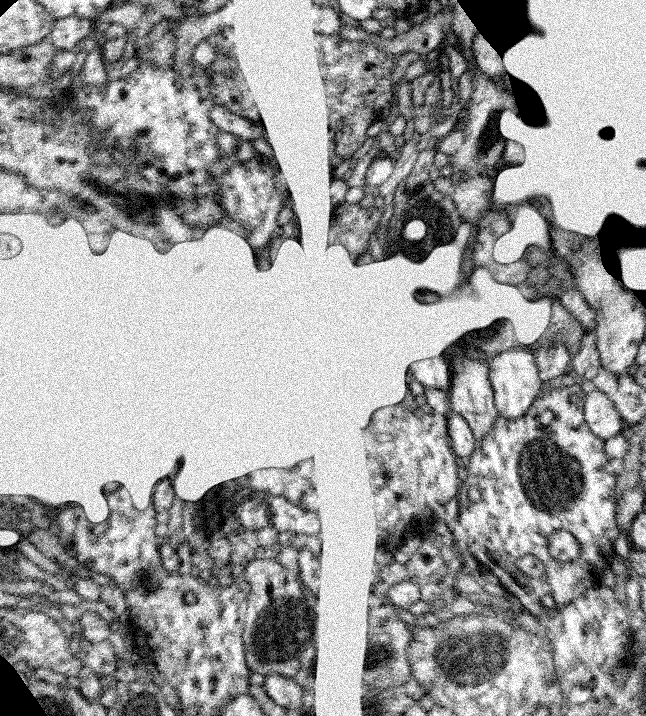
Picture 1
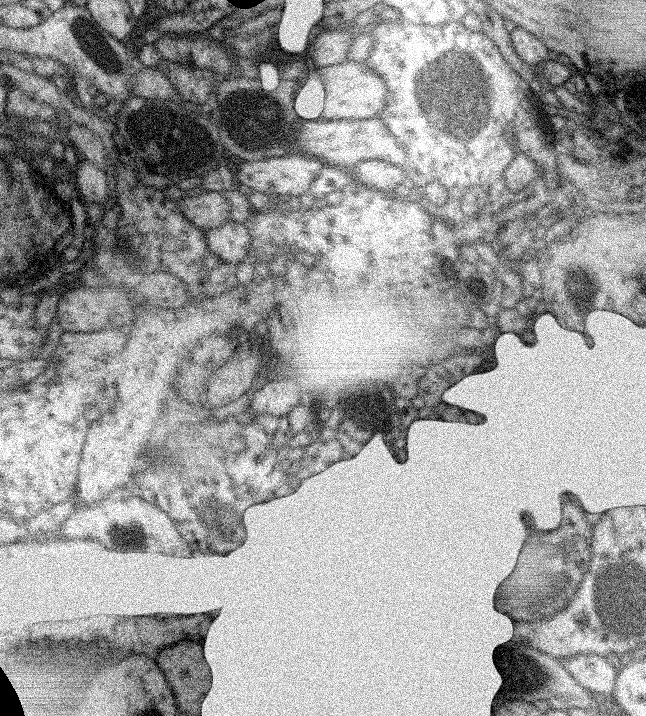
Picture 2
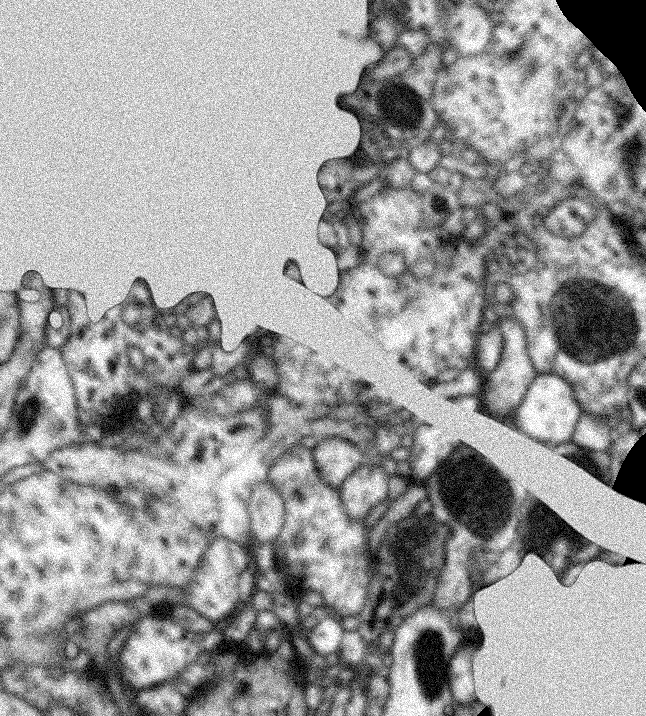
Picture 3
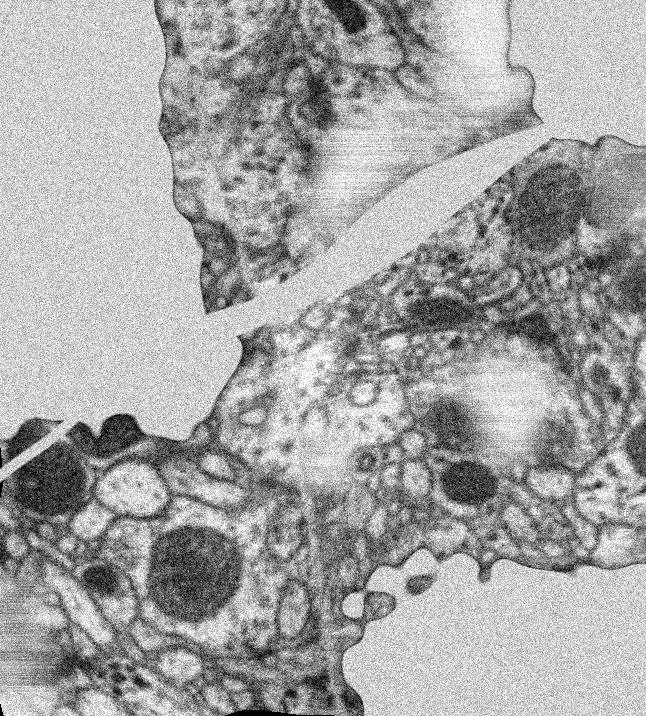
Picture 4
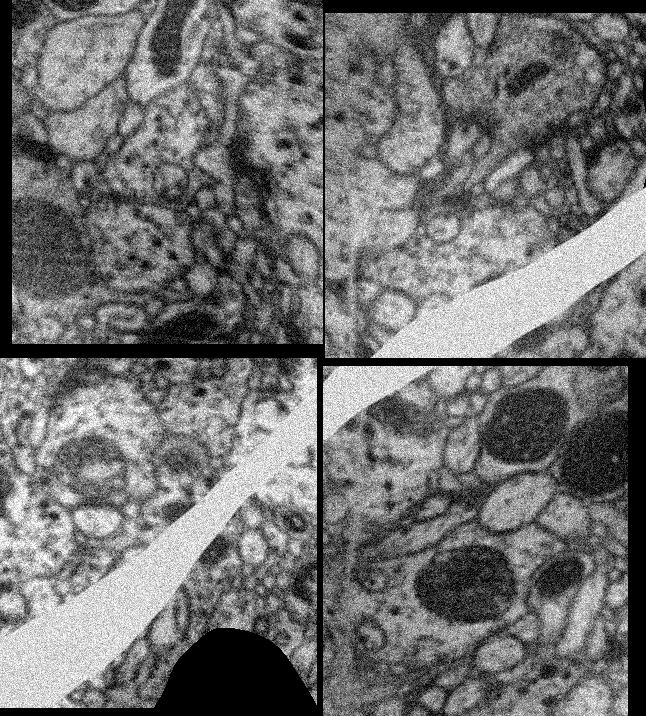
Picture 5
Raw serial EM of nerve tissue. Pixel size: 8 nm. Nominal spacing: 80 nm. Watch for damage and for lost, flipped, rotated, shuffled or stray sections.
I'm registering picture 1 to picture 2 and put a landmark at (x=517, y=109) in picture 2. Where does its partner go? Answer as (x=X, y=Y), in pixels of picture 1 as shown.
(x=585, y=547)

